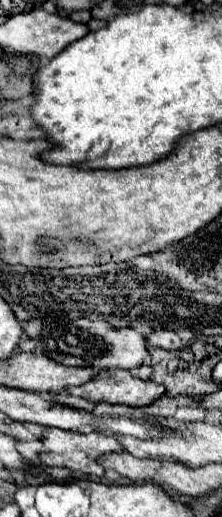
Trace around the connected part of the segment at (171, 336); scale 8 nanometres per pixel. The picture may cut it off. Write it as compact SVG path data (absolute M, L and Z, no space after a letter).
M155 331L147 335L147 341L151 347L163 347L163 349L183 349L187 343L173 331Z

